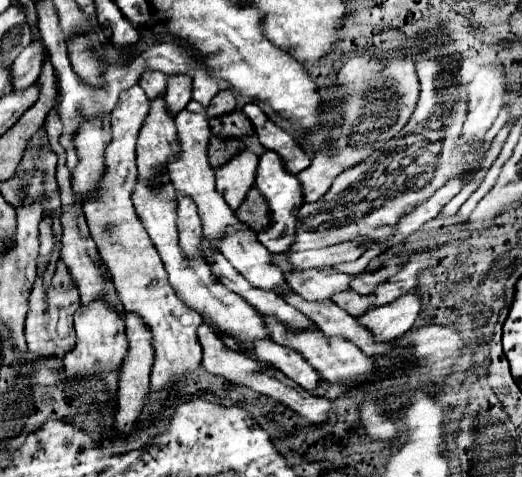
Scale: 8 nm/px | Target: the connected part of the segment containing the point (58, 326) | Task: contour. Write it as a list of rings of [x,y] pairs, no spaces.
[[[51,218],[41,220],[41,224],[39,224],[39,240],[41,240],[41,250],[39,250],[39,258],[37,258],[37,266],[39,268],[37,268],[37,280],[35,280],[31,296],[29,296],[25,338],[27,338],[27,346],[29,346],[31,354],[35,354],[35,356],[49,356],[49,358],[59,358],[61,360],[75,346],[73,314],[75,314],[75,310],[79,306],[79,292],[77,292],[77,286],[75,286],[69,270],[61,262],[57,262],[57,270],[55,270],[51,286],[47,290],[43,288],[41,272],[45,270],[45,264],[49,262],[51,248],[55,244],[55,240],[51,236]]]

